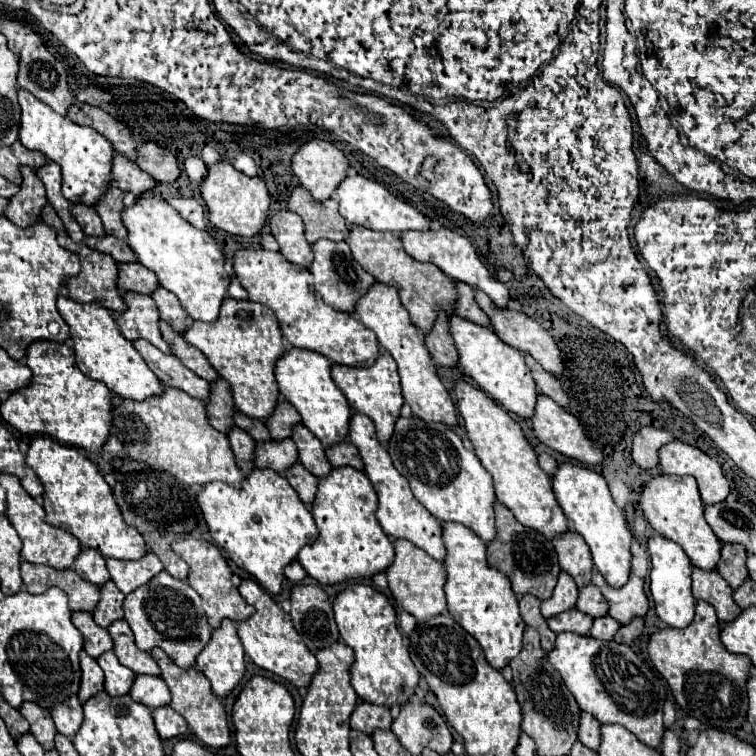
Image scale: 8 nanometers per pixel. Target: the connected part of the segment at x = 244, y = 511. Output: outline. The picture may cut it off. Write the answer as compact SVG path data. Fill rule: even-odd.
M255 468L245 478L243 488L211 482L199 492L197 502L215 544L225 550L237 566L255 576L269 594L281 594L285 566L297 558L297 552L305 544L317 540L317 526L309 508L301 502L289 482L273 470Z

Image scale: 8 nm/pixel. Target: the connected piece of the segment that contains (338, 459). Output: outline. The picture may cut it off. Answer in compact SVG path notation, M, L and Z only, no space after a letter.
M341 442L337 446L327 446L327 458L333 464L333 468L351 466L355 470L363 470L363 460L359 456L359 450L353 446L353 442Z

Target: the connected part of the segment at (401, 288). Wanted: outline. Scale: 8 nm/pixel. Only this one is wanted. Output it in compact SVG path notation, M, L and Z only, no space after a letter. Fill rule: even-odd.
M353 226L345 242L349 244L353 258L365 268L365 272L369 272L375 280L387 286L393 286L399 292L401 304L405 306L405 310L409 312L411 320L421 330L421 334L429 334L433 330L437 314L441 310L447 316L453 316L453 306L457 302L455 282L449 276L445 276L437 266L417 262L409 254L405 254L397 234L375 232L375 230L367 230L361 226Z

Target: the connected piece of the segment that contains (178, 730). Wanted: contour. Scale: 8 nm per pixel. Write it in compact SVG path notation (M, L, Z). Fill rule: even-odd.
M169 706L153 710L153 718L155 718L157 732L159 732L159 736L163 740L181 738L181 736L185 736L189 732L187 720L181 714L177 714L173 708L169 708Z

